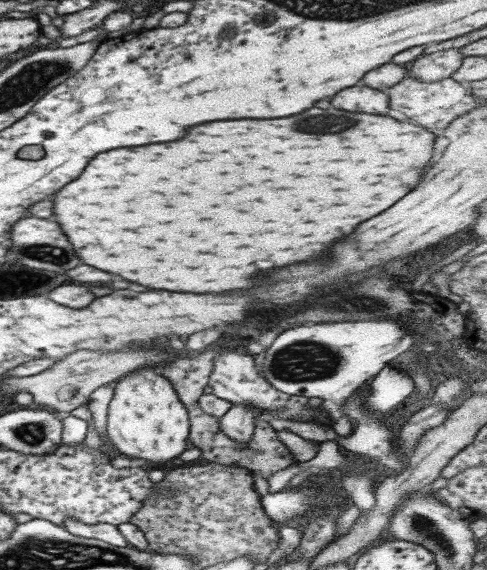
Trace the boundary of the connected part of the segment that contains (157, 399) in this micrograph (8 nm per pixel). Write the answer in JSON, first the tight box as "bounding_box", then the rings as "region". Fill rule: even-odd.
{"bounding_box":[106,366,188,464],"region":[[[155,366],[137,367],[133,372],[124,374],[112,384],[112,397],[106,408],[106,435],[110,444],[121,456],[142,458],[155,464],[163,464],[172,458],[178,458],[187,448],[188,414],[179,402],[171,384],[159,376]]]}

